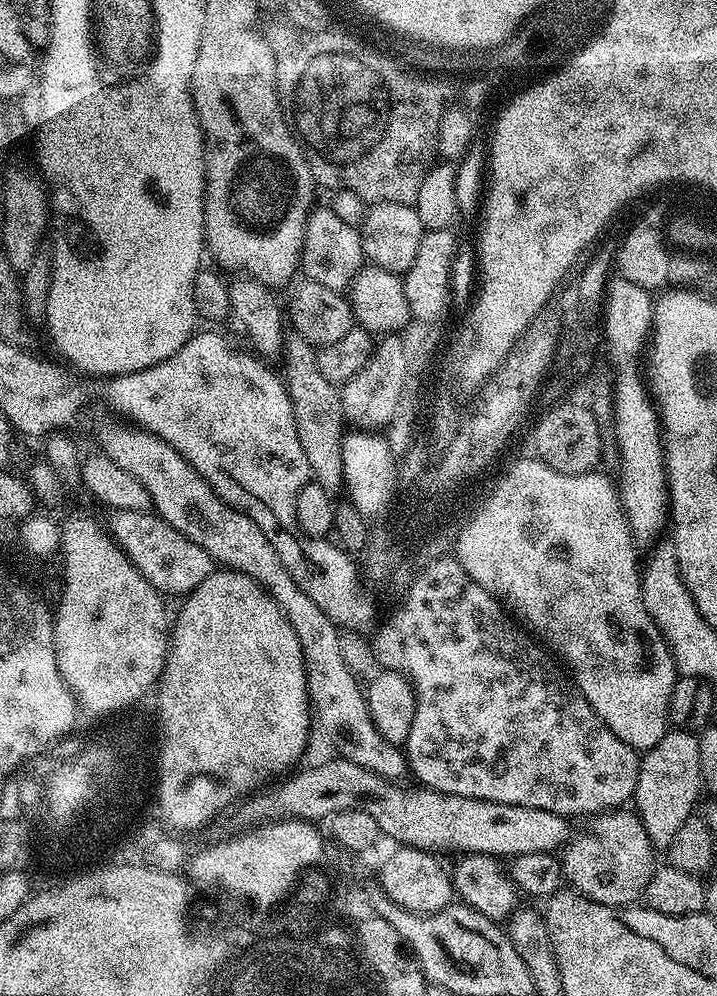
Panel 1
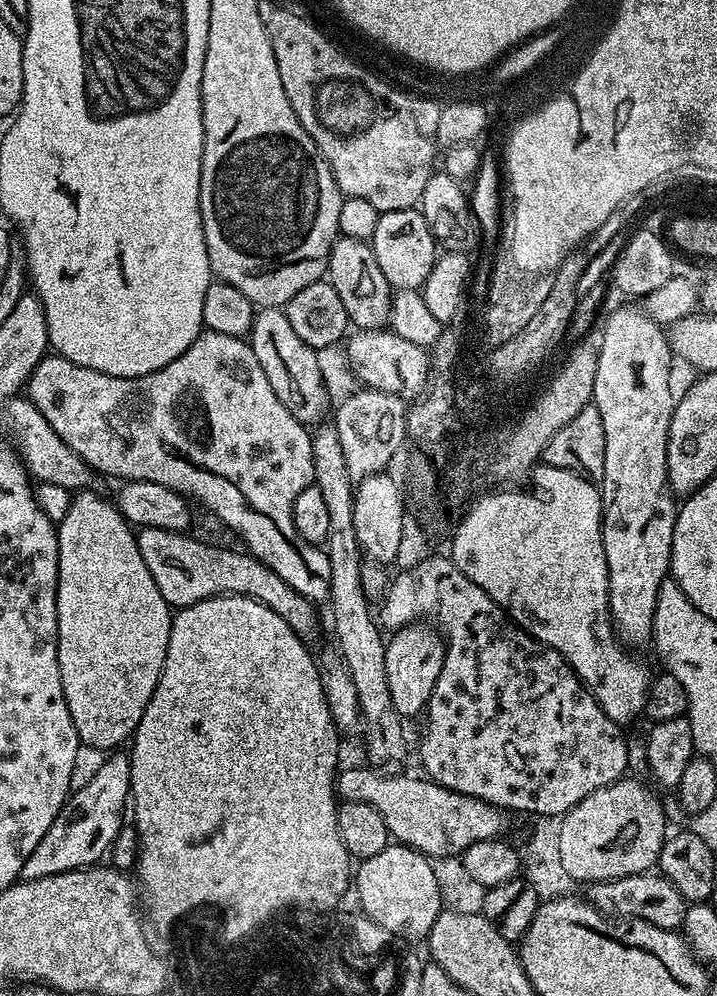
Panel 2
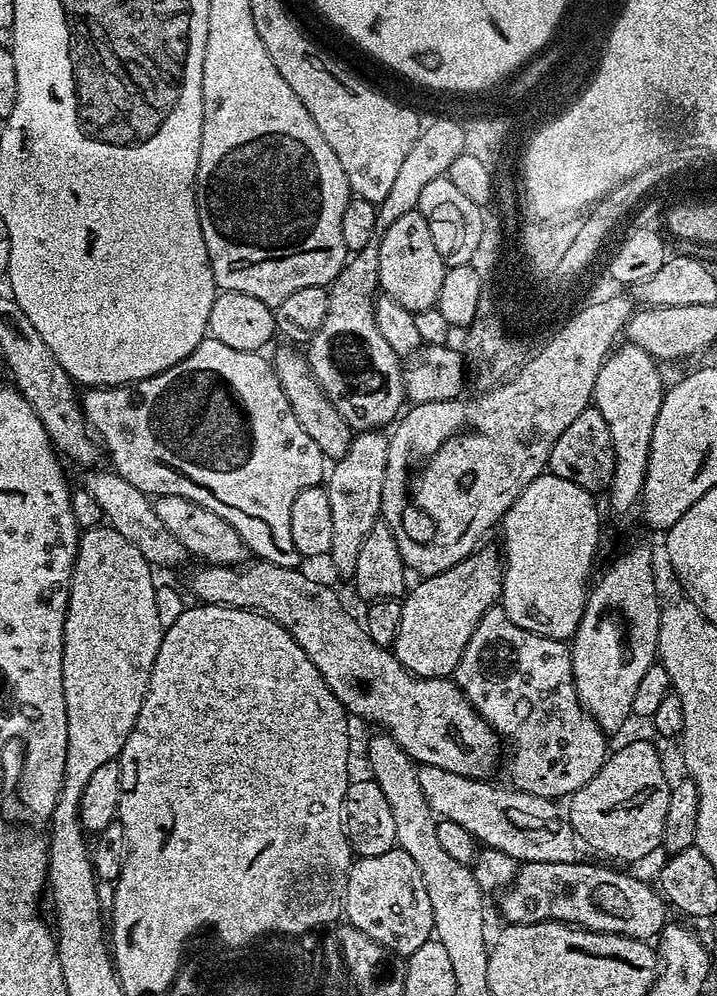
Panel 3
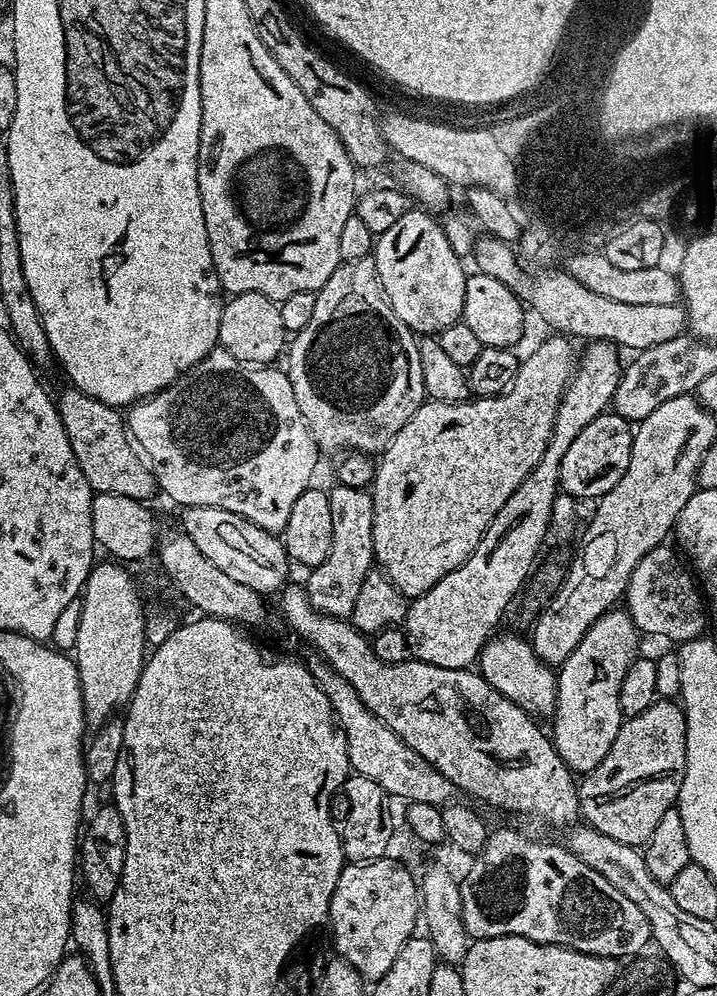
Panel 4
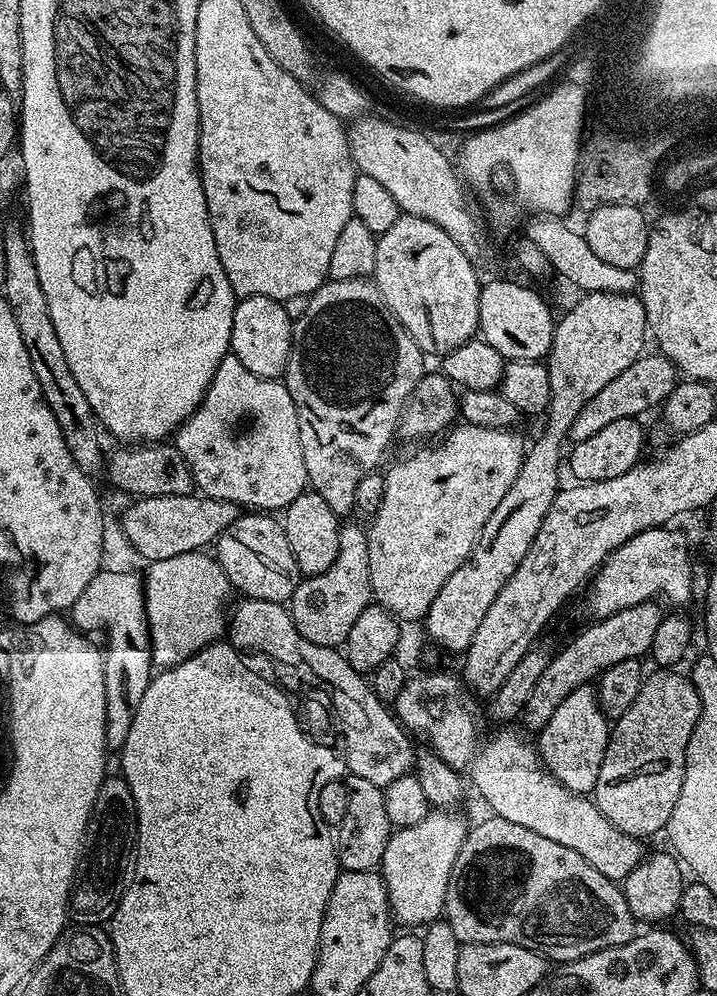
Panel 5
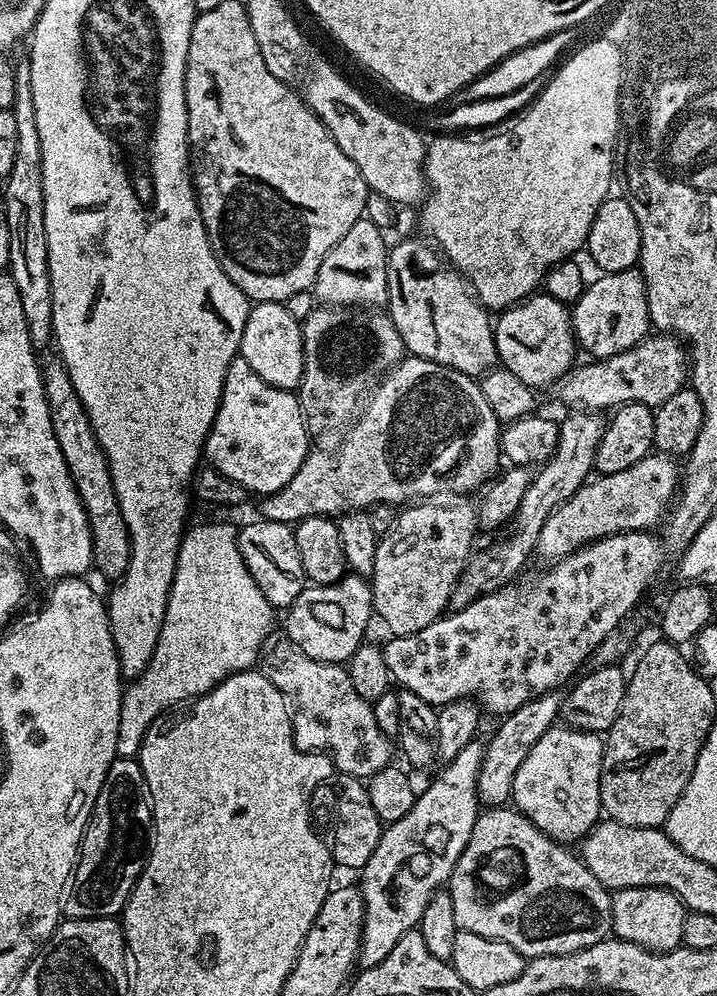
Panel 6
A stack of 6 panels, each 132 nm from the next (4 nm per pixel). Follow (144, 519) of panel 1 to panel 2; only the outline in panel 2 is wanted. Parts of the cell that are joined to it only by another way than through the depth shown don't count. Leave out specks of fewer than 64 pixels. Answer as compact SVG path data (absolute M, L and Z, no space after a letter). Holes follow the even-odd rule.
M141 528L136 532L138 550L146 570L154 578L162 598L176 610L189 608L211 596L249 596L262 602L278 618L282 618L301 638L309 638L316 632L316 612L313 601L307 600L298 590L294 590L274 570L247 551L235 552L232 548L219 548L216 544L207 544L204 540L195 540L192 534Z

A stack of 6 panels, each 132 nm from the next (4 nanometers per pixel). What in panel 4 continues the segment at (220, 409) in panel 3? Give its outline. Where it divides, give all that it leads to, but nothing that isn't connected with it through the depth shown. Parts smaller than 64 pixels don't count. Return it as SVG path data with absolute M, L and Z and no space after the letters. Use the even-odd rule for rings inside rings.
M215 347L206 358L202 358L188 372L184 372L174 383L156 392L147 400L138 400L131 405L126 412L126 423L131 439L138 445L139 451L146 457L147 463L156 473L156 482L161 493L165 492L174 503L184 508L194 506L214 506L222 510L230 510L258 526L267 532L283 533L287 520L290 518L290 510L298 497L313 483L312 475L316 472L316 463L322 459L322 453L316 447L314 438L302 418L302 410L298 410L298 402L294 399L294 386L290 386L290 378L287 371L276 369L276 366L257 366L244 364L234 354L230 354L225 348Z

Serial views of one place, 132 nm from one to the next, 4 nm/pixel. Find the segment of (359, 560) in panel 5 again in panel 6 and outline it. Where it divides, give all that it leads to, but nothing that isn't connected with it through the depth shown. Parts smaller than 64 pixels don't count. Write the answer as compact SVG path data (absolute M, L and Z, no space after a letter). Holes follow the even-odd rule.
M345 574L333 584L305 586L302 594L286 609L288 616L287 639L291 640L302 654L318 662L344 664L361 644L365 643L364 631L374 620L372 586L365 577Z

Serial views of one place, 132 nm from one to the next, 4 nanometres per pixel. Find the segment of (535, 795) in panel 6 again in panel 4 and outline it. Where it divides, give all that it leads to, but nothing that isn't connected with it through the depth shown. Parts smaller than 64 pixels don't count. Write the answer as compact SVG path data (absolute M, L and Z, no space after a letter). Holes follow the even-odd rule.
M613 610L602 614L586 638L578 642L574 654L559 665L556 672L556 712L550 718L552 744L562 762L573 773L587 774L595 770L598 762L610 754L614 738L626 717L622 710L622 678L637 660L642 633L626 610Z

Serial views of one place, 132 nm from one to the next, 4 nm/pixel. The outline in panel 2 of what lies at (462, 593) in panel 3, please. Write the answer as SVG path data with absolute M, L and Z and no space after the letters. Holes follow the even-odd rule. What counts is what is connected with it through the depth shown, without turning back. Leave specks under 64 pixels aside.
M413 622L404 628L395 629L387 641L384 650L386 682L390 682L390 698L401 718L416 716L419 712L421 715L427 709L434 682L438 682L438 674L442 674L445 643L443 635L428 622Z

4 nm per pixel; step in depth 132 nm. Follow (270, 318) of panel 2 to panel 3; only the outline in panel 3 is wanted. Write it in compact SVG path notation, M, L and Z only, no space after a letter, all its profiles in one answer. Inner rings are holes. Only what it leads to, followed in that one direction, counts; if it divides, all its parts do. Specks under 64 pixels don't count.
M291 342L281 343L281 348L276 353L271 353L272 369L276 372L282 390L290 402L290 408L294 410L294 416L302 425L302 430L310 434L310 439L322 450L322 454L332 462L344 457L350 450L354 429L334 410L334 402L326 398L320 383L314 378L314 374L308 365L308 357L297 345Z

